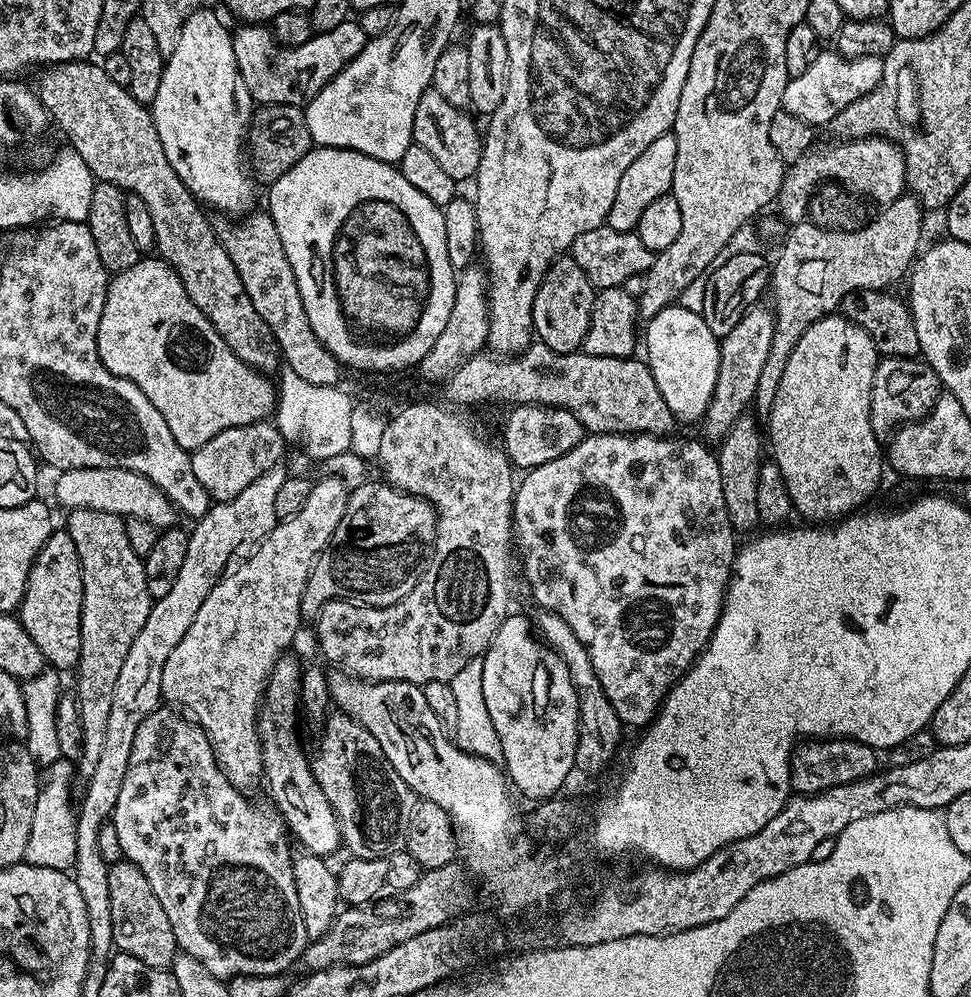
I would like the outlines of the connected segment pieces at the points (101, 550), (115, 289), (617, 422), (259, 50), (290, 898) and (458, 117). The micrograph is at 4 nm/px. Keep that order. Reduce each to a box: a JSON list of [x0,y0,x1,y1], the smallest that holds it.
[[66,508,153,778],[98,258,277,454],[442,342,678,436],[232,19,370,106],[110,706,310,978],[412,87,482,182]]

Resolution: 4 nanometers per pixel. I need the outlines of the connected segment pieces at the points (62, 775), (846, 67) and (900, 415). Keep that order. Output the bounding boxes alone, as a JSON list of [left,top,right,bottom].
[[24,758,77,871],[782,50,884,126],[870,356,942,442]]

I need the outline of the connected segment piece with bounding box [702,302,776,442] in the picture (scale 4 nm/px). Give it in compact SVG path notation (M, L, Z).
M757 302L748 308L746 314L738 318L738 326L734 326L734 330L730 330L730 334L726 334L720 340L718 382L714 386L710 406L702 421L705 441L723 440L730 426L734 426L734 422L738 422L738 418L745 415L755 401L758 378L770 354L770 342L774 339L774 322L776 321L775 311L771 307L763 308L762 305L763 303Z

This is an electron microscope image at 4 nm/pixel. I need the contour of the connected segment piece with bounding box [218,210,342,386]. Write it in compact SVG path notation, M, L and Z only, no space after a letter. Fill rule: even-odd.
M256 210L228 223L232 224L219 229L220 241L242 278L242 286L246 286L246 294L250 294L250 302L254 302L254 310L258 310L258 318L270 326L283 363L315 386L339 385L342 366L318 342L310 318L306 318L306 306L302 306L302 294L298 294L298 278L294 278L286 250L282 250L282 238L278 238L278 226L274 226L272 217L267 211Z

